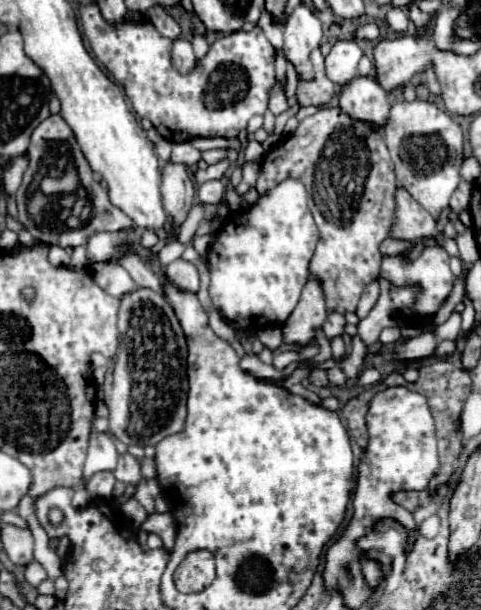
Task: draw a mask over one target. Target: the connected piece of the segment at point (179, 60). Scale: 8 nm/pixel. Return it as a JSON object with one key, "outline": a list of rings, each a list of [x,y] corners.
{"outline":[[[176,39],[172,47],[172,65],[180,75],[188,75],[196,67],[196,57],[192,51],[190,41],[186,39]]]}

